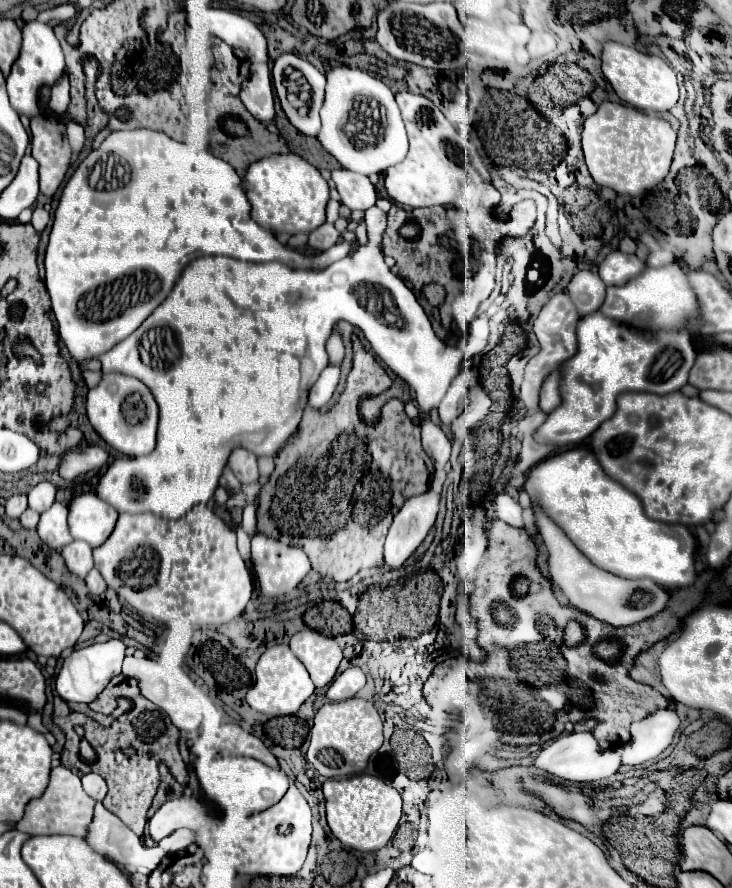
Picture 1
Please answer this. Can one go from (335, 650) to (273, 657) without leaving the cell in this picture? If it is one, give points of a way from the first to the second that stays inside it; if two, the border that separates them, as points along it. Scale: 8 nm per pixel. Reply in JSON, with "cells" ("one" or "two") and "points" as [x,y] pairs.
{"cells":"two","points":[[289,645],[296,658],[308,670],[310,678],[315,684],[315,689]]}

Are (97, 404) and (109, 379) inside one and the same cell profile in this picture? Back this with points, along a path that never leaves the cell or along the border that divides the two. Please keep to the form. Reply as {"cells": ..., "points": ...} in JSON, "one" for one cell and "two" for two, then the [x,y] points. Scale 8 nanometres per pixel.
{"cells":"one","points":[[101,392]]}

